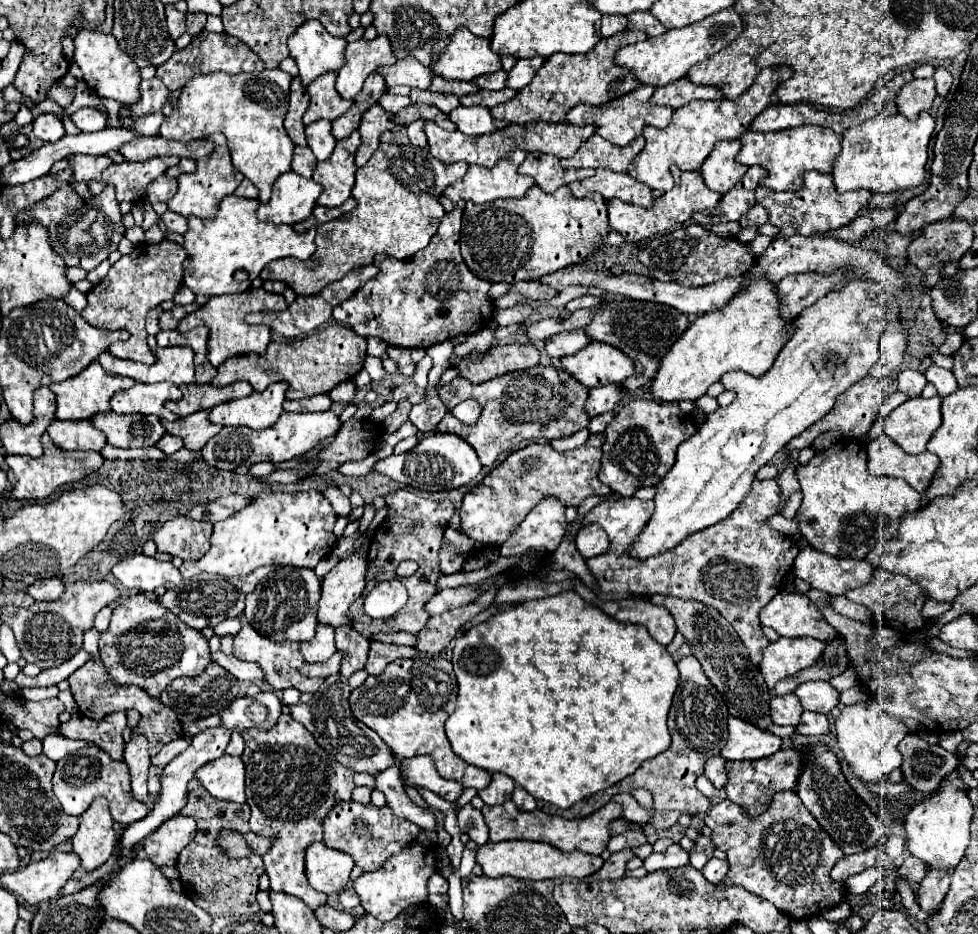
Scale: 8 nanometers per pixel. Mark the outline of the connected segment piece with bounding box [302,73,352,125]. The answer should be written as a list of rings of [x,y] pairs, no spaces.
[[[324,73],[322,77],[318,77],[306,87],[310,93],[310,107],[302,117],[304,125],[310,125],[312,121],[318,121],[318,119],[334,121],[336,117],[348,111],[352,101],[342,99],[336,93],[334,81],[336,81],[336,73]]]

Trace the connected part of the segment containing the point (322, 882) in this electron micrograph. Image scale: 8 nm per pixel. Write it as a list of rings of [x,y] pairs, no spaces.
[[[312,843],[306,851],[306,877],[310,885],[326,895],[348,887],[354,861],[348,853],[328,849],[324,843]]]

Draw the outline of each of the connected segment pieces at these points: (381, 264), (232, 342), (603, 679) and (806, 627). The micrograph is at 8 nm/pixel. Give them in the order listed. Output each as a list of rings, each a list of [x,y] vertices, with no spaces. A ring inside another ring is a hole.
[[[462,201],[454,207],[454,211],[446,213],[428,247],[424,247],[410,259],[400,261],[390,255],[376,255],[374,265],[380,269],[378,275],[372,277],[372,281],[368,281],[364,287],[360,287],[348,301],[340,303],[332,311],[332,317],[342,325],[352,327],[362,337],[374,335],[386,341],[388,345],[408,347],[408,349],[414,347],[426,349],[434,343],[442,343],[456,335],[470,335],[484,329],[492,319],[492,301],[486,295],[490,283],[474,277],[466,267],[464,259],[460,257],[460,221],[462,221],[464,205],[466,203]]]
[[[250,289],[244,293],[234,293],[234,295],[210,297],[206,305],[196,309],[196,313],[190,313],[188,317],[184,317],[184,321],[180,321],[178,331],[190,331],[196,325],[208,327],[208,333],[210,333],[210,337],[208,337],[208,361],[214,367],[218,367],[220,363],[224,363],[230,357],[244,355],[244,353],[264,355],[266,347],[270,343],[268,325],[248,325],[244,319],[252,309],[256,309],[256,305],[260,305],[260,293],[256,297],[256,289]]]
[[[560,591],[558,595],[552,597],[512,605],[492,615],[488,621],[474,625],[464,635],[460,635],[454,643],[454,655],[452,655],[452,667],[458,681],[456,709],[446,721],[446,735],[452,745],[452,751],[466,763],[472,763],[490,773],[500,771],[512,777],[516,785],[524,787],[534,799],[548,801],[560,809],[568,809],[576,801],[582,801],[602,789],[616,785],[624,777],[632,775],[646,759],[652,759],[670,747],[670,731],[666,727],[666,717],[672,705],[672,695],[678,687],[678,669],[674,659],[670,657],[664,645],[660,645],[650,637],[644,625],[620,623],[616,619],[610,619],[600,607],[594,609],[588,605],[590,603],[584,601],[580,595],[576,595],[574,591]]]
[[[780,591],[760,611],[760,623],[772,627],[782,637],[814,637],[820,641],[832,641],[836,629],[824,619],[820,609],[800,593]]]

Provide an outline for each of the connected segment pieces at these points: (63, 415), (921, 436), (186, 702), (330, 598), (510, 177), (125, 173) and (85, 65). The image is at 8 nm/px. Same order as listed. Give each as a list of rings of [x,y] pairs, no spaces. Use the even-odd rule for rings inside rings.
[[[92,361],[92,365],[88,365],[82,373],[78,373],[76,377],[62,381],[62,383],[52,383],[50,389],[56,395],[56,417],[58,419],[70,419],[70,421],[80,421],[80,419],[90,419],[96,413],[106,413],[110,411],[110,399],[114,393],[128,389],[130,385],[134,385],[134,381],[130,377],[120,377],[120,375],[110,375],[102,369],[102,365],[98,361]]]
[[[940,397],[908,399],[886,417],[884,433],[910,455],[926,451],[926,443],[942,423],[940,403]]]
[[[210,663],[198,677],[178,677],[176,681],[172,681],[164,689],[164,693],[160,693],[160,701],[178,715],[180,723],[186,723],[224,711],[238,697],[238,693],[240,683],[236,681],[236,677],[232,677],[226,669],[220,669],[220,665]]]
[[[350,555],[342,559],[324,579],[322,579],[322,597],[318,603],[318,623],[340,627],[352,627],[352,615],[348,605],[352,605],[366,587],[366,557]]]
[[[500,159],[492,169],[488,167],[482,167],[482,165],[470,165],[468,167],[468,173],[456,181],[454,185],[450,185],[440,201],[444,205],[446,211],[450,211],[456,201],[464,199],[464,201],[474,201],[474,203],[488,203],[488,201],[496,201],[496,199],[508,199],[508,197],[522,197],[530,187],[534,185],[532,177],[526,177],[526,175],[520,175],[516,165],[510,161],[510,159]]]
[[[152,157],[142,163],[124,161],[120,165],[110,165],[106,169],[106,183],[116,187],[118,201],[140,201],[144,197],[146,185],[160,177],[168,167],[176,165],[178,157]]]
[[[80,31],[74,39],[74,45],[76,45],[74,61],[82,69],[86,85],[98,97],[116,99],[120,105],[134,105],[136,101],[140,101],[140,69],[130,55],[118,49],[114,35],[98,31]]]

